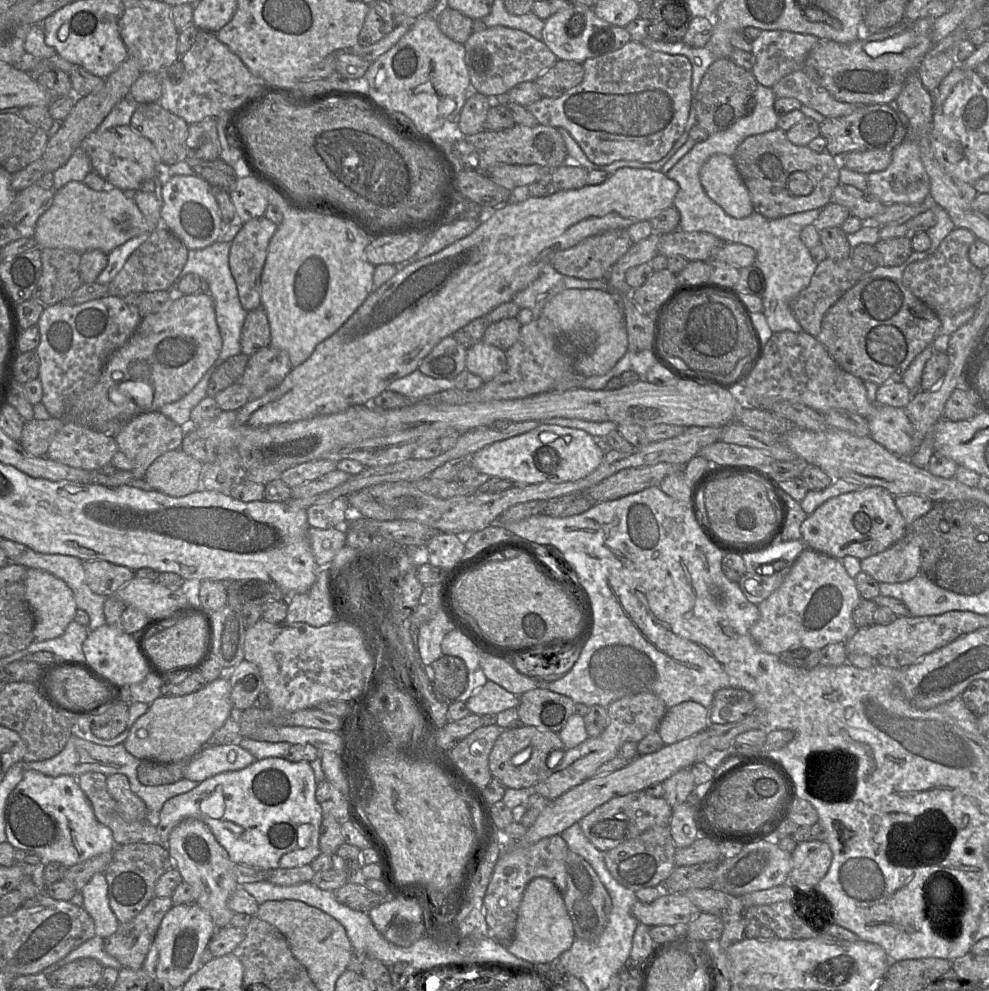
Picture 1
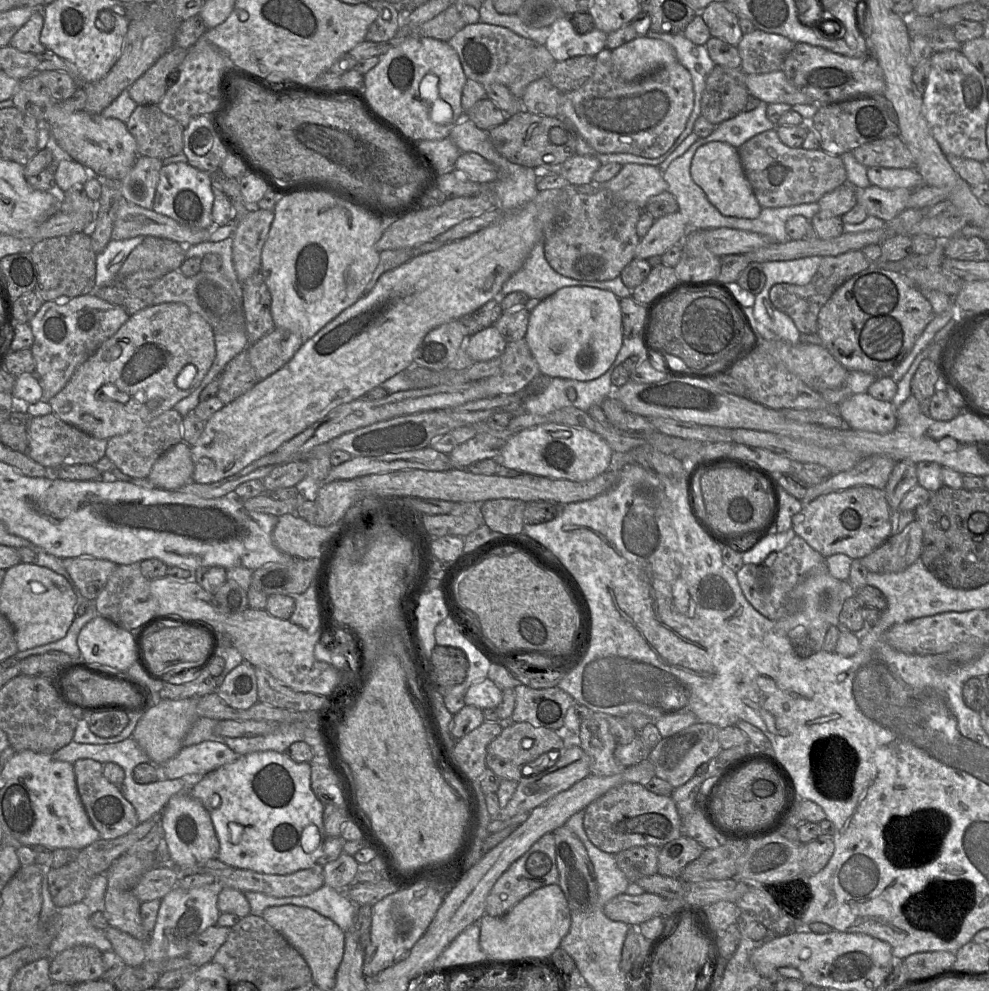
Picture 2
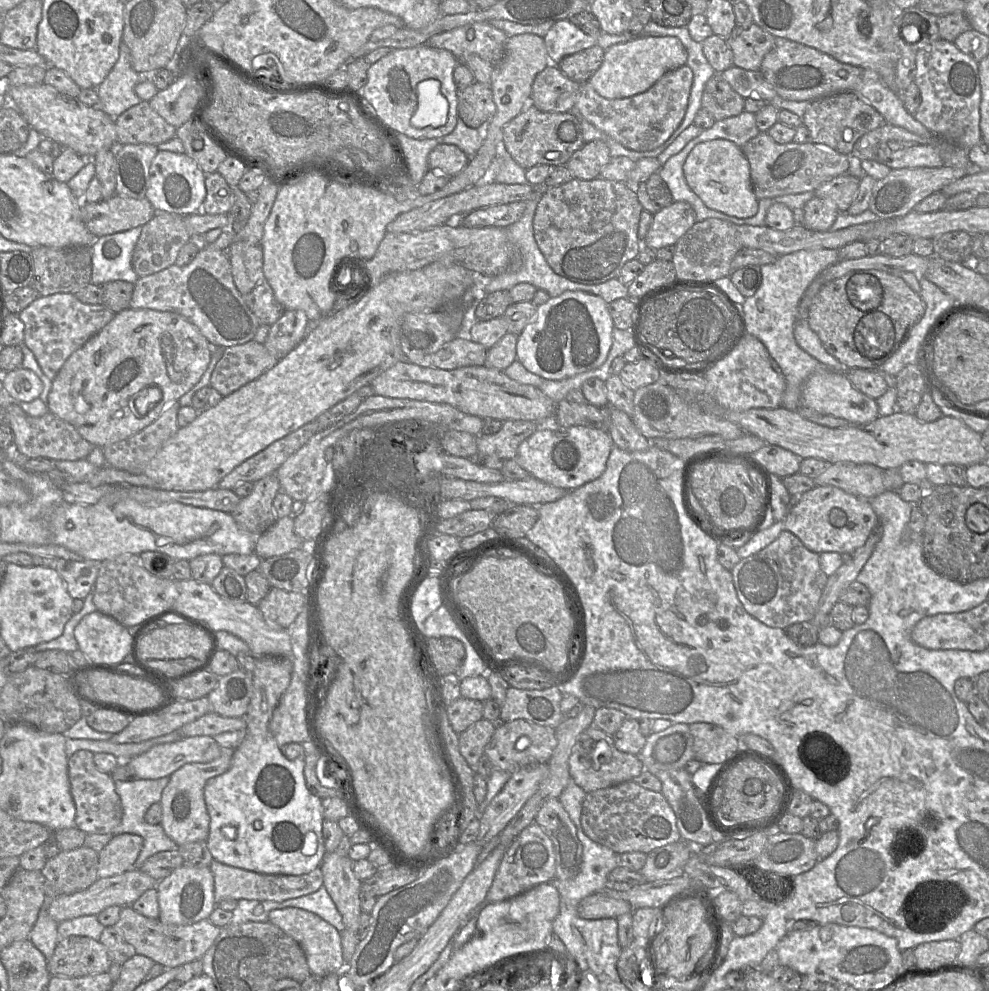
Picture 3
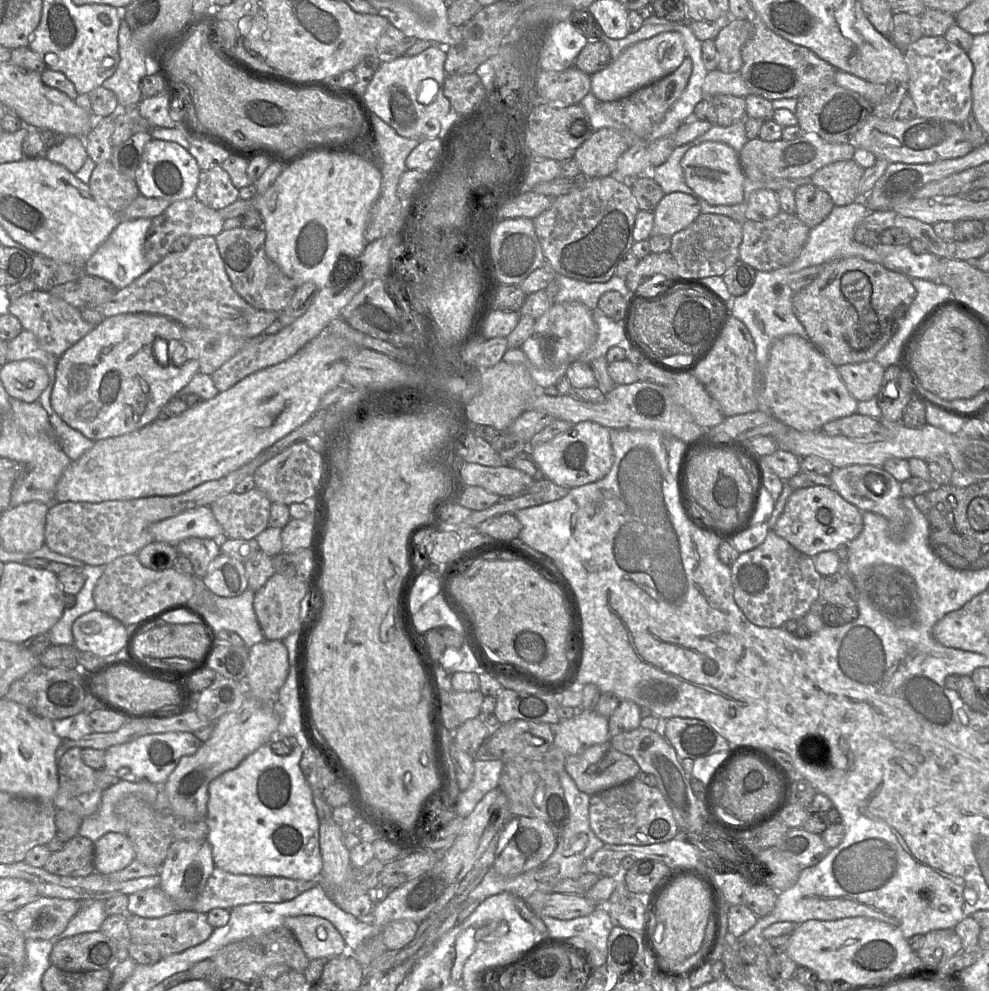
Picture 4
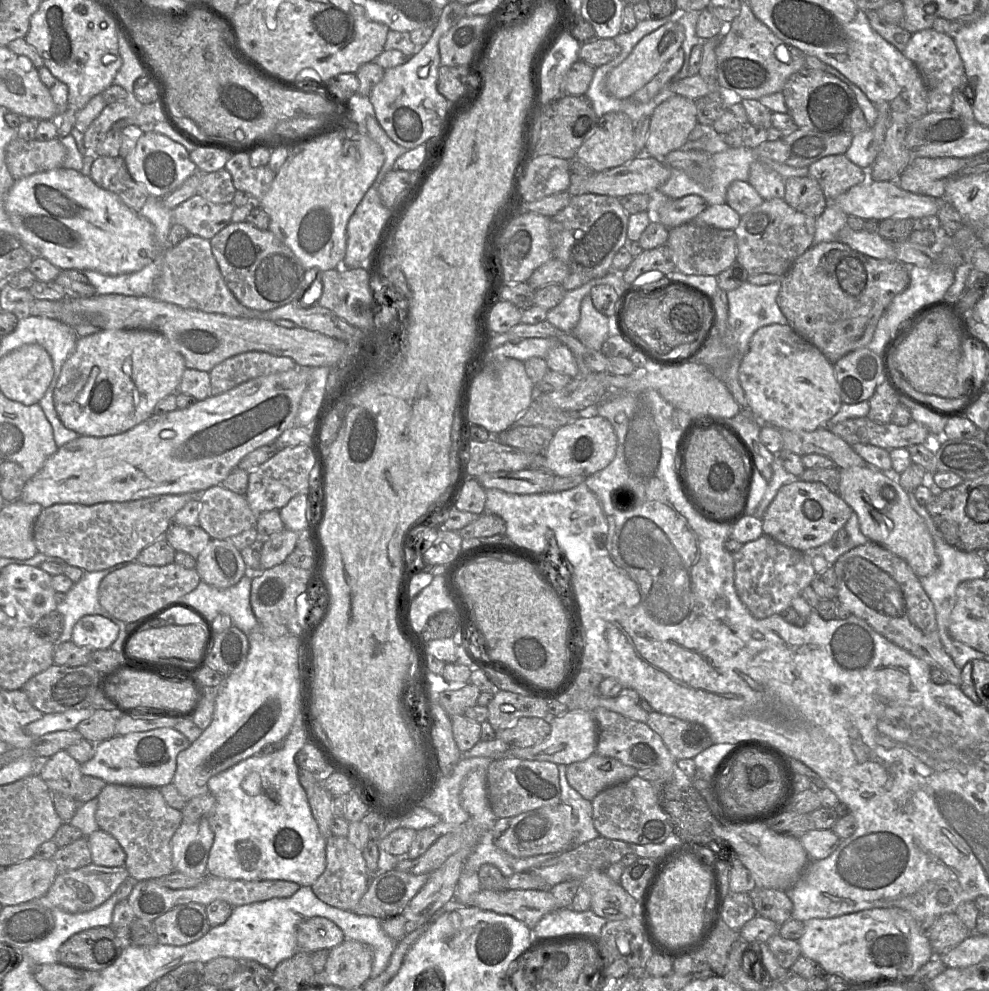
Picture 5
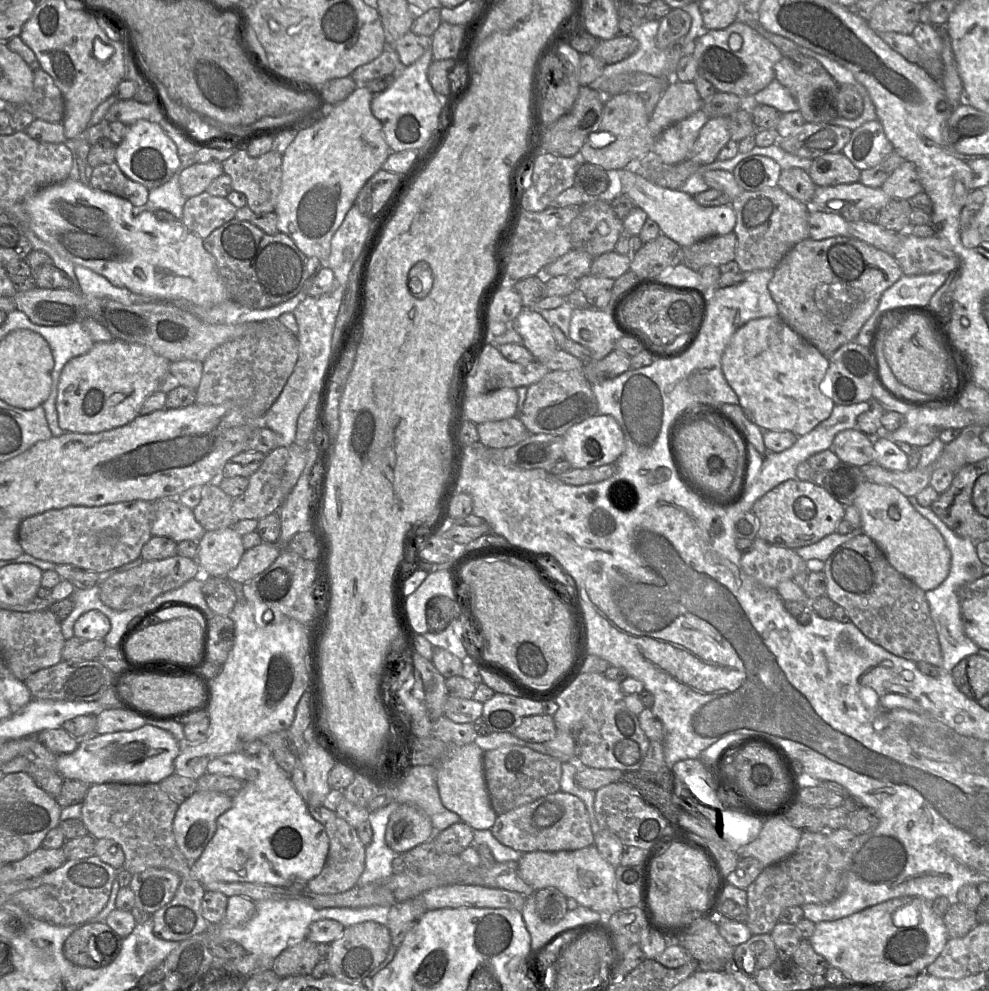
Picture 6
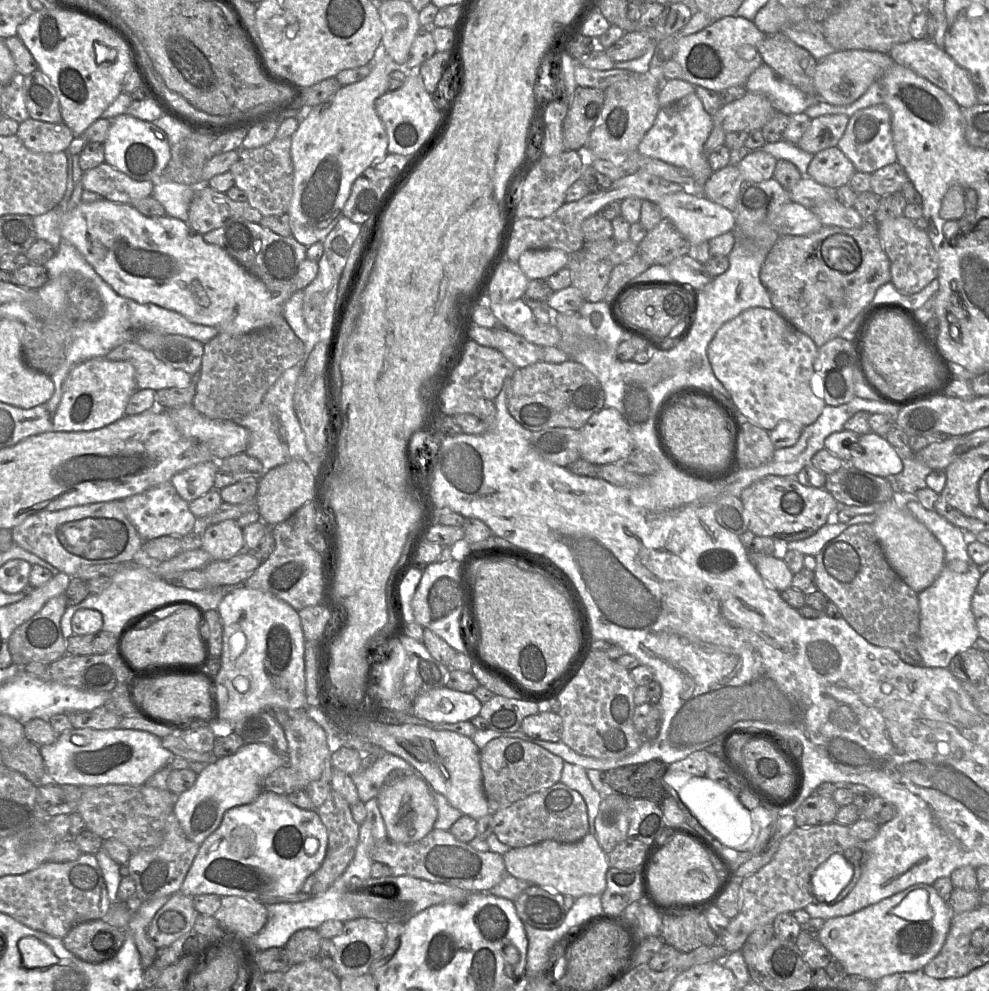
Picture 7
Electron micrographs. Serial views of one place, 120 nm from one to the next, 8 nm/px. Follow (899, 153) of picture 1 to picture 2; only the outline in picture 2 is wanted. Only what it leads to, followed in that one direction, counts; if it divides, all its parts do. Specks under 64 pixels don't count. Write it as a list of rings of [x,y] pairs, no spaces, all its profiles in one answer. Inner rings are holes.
[[[869,167],[867,168],[867,176],[871,185],[887,190],[894,190],[897,188],[915,190],[924,185],[923,178],[916,167]]]

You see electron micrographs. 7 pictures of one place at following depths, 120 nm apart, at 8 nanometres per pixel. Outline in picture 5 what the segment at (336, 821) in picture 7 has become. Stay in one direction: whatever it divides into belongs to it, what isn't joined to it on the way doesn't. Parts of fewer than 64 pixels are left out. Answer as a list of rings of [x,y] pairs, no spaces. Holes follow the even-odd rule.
[[[330,835],[326,838],[326,867],[311,885],[314,894],[324,903],[351,911],[366,892],[372,874],[369,873],[362,851],[349,842],[347,837]]]

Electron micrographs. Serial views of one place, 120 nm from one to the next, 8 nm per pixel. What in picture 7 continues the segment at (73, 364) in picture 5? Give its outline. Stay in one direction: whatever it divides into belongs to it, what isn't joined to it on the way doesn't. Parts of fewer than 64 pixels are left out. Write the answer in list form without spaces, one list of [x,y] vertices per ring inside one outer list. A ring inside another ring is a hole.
[[[105,357],[80,362],[63,383],[61,401],[52,418],[52,431],[92,431],[112,424],[126,415],[128,401],[137,389],[135,368],[130,362]]]

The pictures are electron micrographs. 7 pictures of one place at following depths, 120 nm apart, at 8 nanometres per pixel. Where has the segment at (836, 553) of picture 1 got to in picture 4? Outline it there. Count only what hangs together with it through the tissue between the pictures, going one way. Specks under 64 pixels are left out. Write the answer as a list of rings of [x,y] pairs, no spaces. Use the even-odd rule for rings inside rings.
[[[815,485],[796,489],[788,498],[773,530],[800,552],[814,557],[848,545],[863,529],[863,512],[847,502],[834,488]]]

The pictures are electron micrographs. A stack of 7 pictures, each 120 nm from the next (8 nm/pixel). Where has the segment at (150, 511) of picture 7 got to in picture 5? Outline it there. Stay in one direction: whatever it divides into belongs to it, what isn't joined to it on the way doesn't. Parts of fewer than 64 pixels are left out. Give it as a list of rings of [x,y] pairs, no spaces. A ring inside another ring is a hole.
[[[176,523],[170,525],[164,537],[176,551],[186,552],[195,559],[211,540],[199,525],[184,526]]]

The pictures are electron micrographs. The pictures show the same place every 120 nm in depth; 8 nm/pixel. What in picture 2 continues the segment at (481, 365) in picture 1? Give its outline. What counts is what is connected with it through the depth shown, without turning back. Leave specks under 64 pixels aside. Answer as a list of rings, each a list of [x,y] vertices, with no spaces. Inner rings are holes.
[[[495,325],[483,329],[466,339],[466,351],[474,362],[501,357],[506,346],[506,340]]]

